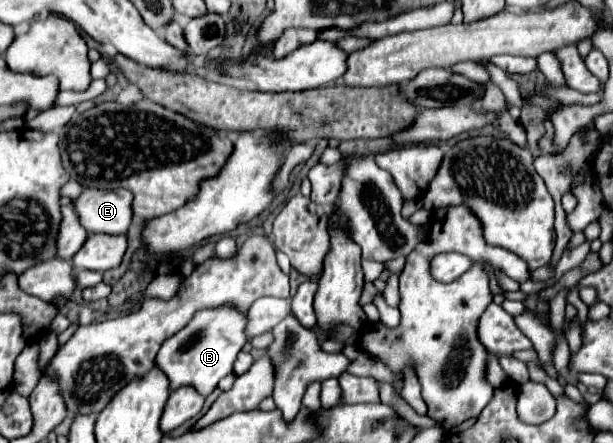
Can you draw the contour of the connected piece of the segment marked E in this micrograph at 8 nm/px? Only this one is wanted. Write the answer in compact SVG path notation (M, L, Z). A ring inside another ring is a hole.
M85 188L73 200L73 208L87 232L125 234L133 216L131 200L133 194L129 190Z

